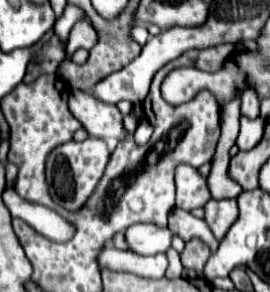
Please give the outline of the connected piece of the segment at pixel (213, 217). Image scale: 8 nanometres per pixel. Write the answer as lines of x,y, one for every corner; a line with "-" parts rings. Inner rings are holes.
208,200
204,204
204,220
216,240
222,240
226,230
234,224
234,218
238,218
238,204
236,200

